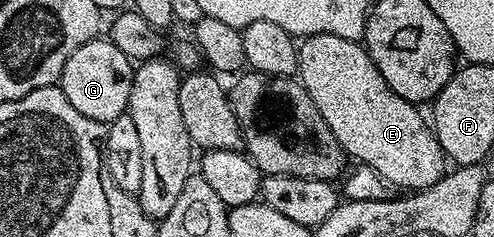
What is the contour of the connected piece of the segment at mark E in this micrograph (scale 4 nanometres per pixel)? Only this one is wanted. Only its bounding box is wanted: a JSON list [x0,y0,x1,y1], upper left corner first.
[298,34,446,190]

